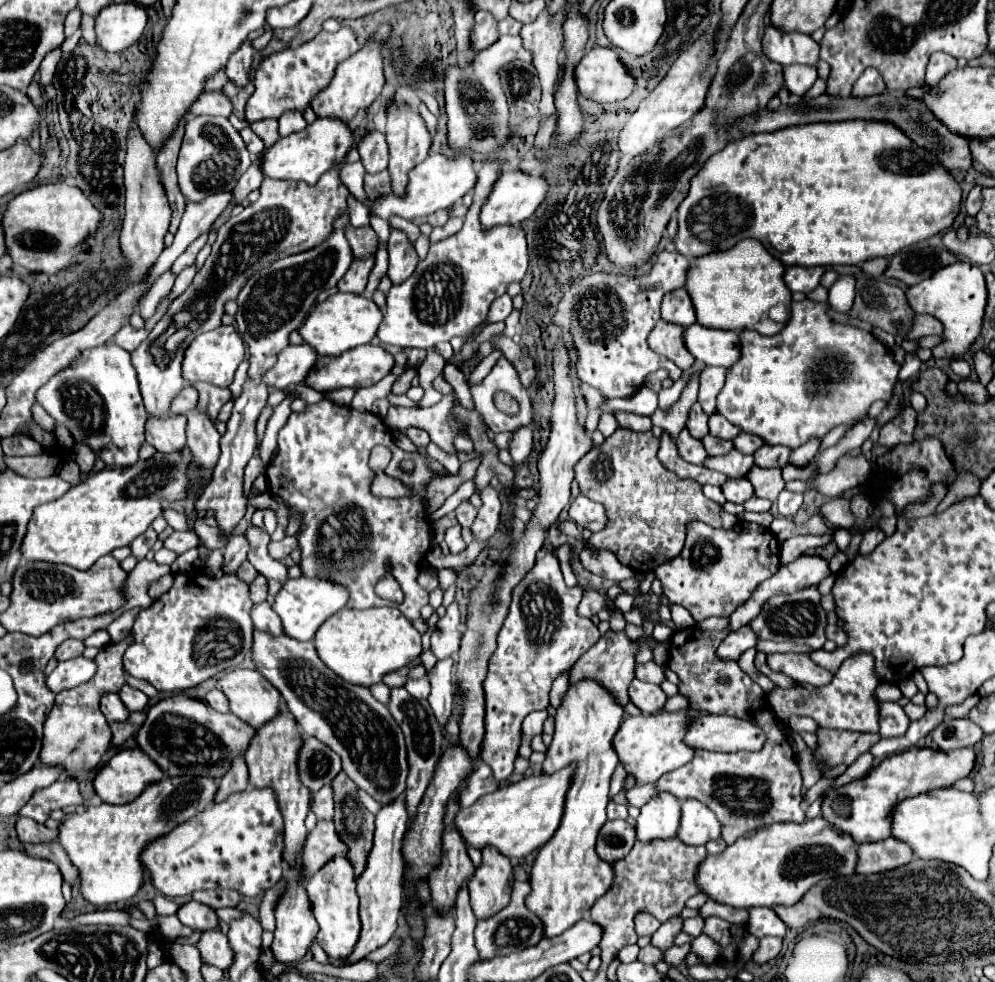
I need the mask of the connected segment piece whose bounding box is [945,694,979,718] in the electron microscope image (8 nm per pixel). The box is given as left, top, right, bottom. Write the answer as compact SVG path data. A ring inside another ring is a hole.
M975 694L975 696L971 696L971 698L967 698L963 704L955 704L955 706L947 706L947 716L951 716L951 718L963 718L963 716L967 716L969 714L969 710L975 706L979 702L979 696Z

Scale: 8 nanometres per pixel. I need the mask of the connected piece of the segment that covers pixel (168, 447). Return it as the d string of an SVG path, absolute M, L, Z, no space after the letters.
M167 416L165 420L151 418L145 426L145 440L163 454L185 450L185 416Z

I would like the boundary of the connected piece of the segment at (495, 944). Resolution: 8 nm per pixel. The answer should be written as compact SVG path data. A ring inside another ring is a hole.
M515 882L513 898L509 906L499 910L493 918L485 922L477 922L475 928L475 946L483 960L491 960L491 956L507 956L511 952L521 952L527 946L535 946L543 938L543 922L525 906L525 898L529 894L529 882Z

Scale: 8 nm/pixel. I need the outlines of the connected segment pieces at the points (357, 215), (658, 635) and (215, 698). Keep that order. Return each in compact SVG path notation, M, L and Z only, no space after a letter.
M353 196L347 200L349 208L351 208L351 226L353 228L361 228L361 226L369 226L369 210L365 204L357 202Z
M656 623L652 636L658 642L669 645L672 634L673 630L671 630L669 627L661 623Z
M217 688L215 690L211 690L207 696L205 696L205 700L211 704L211 708L215 708L217 712L229 712L229 700L227 700L227 696L223 694L223 692L219 692Z

